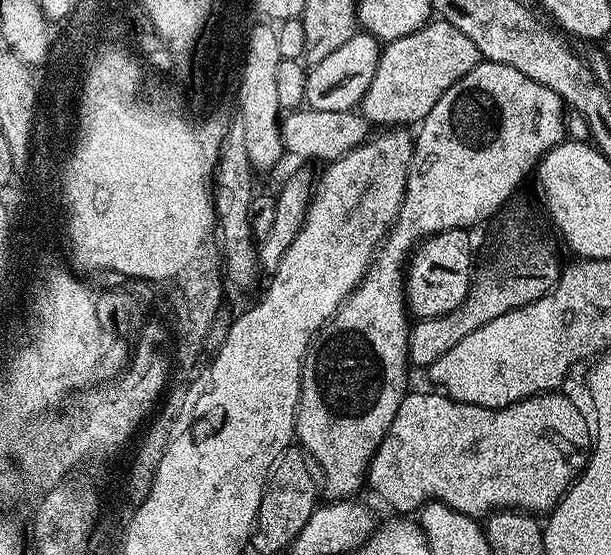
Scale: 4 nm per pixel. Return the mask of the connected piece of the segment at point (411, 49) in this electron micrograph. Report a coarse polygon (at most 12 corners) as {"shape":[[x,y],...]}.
{"shape":[[430,20],[382,48],[359,104],[373,125],[420,124],[480,61]]}

